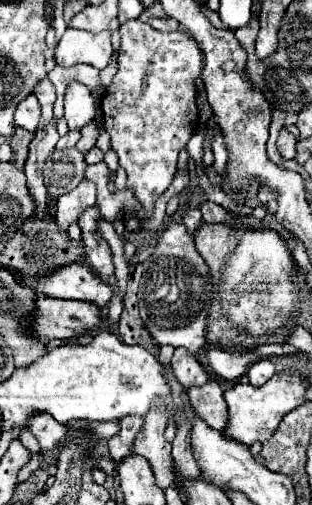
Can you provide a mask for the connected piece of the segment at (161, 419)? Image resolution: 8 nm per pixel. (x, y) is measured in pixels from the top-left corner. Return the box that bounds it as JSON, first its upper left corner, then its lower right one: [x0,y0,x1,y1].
[132,407,174,487]

